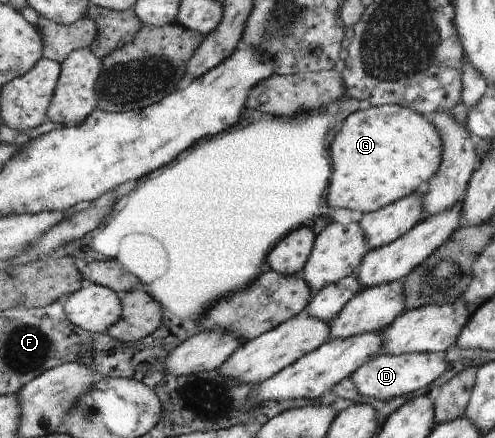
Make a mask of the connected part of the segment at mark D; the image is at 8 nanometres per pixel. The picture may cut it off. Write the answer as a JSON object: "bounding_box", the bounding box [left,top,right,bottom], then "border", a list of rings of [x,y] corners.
{"bounding_box":[350,353,447,401],"border":[[[446,353],[381,354],[357,368],[350,378],[359,395],[363,395],[364,398],[367,396],[374,400],[389,401],[429,386],[442,376],[447,368]]]}

